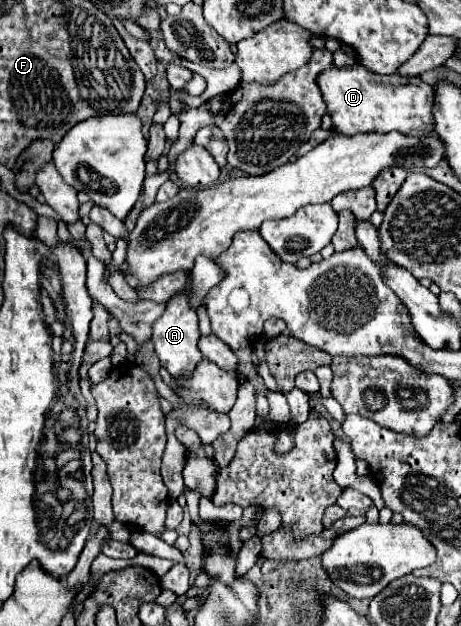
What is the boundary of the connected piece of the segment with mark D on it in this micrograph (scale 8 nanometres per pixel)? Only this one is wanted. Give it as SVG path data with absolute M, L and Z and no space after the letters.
M362 65L350 69L330 67L318 77L318 87L326 99L328 113L332 115L334 129L342 135L356 133L390 133L398 131L402 135L422 137L434 131L434 89L420 79L402 79L398 75L374 75Z

